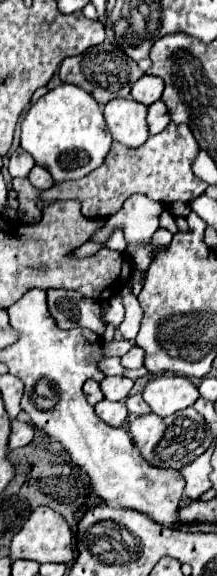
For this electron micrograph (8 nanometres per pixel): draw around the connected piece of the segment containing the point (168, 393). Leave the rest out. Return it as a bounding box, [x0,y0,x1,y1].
[142,374,200,418]

